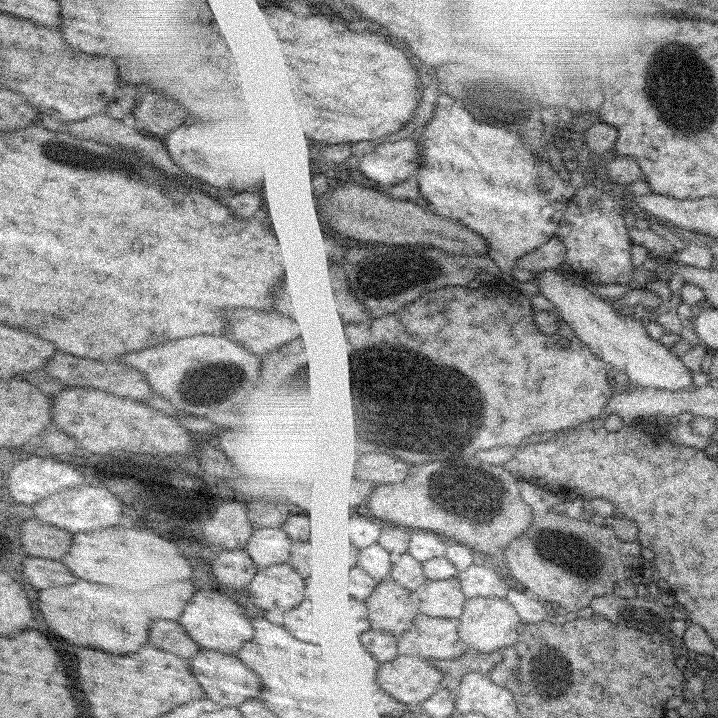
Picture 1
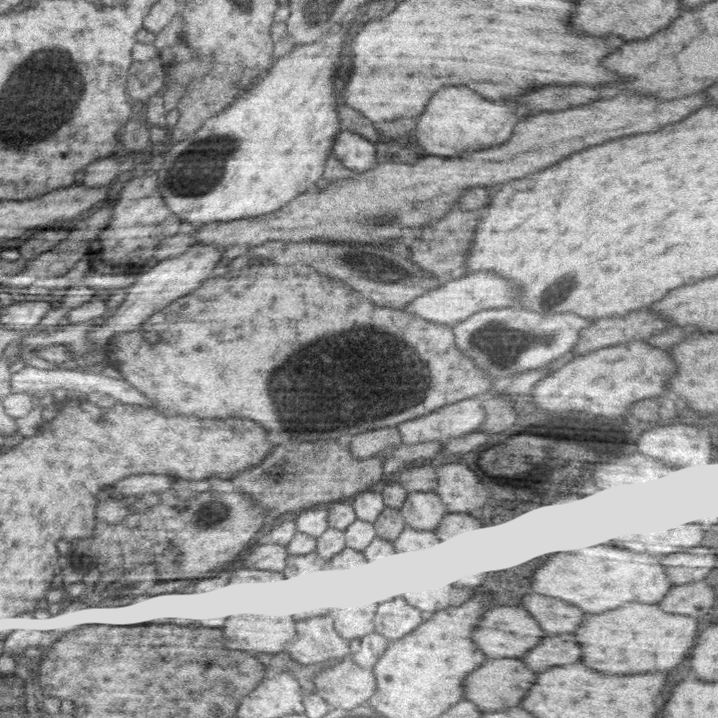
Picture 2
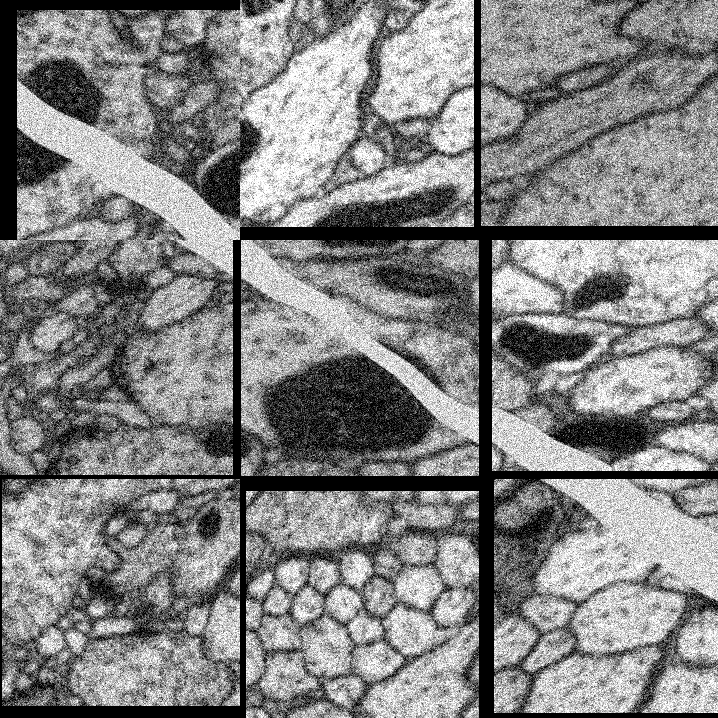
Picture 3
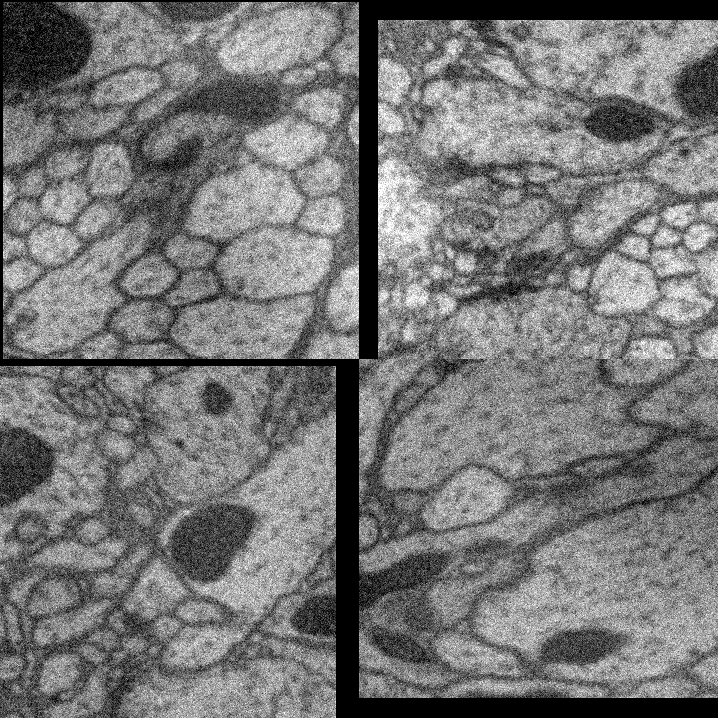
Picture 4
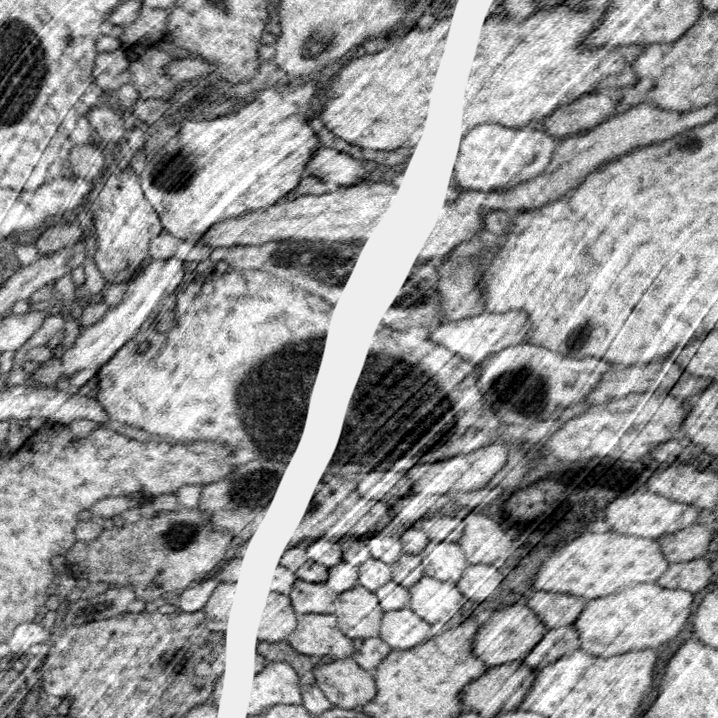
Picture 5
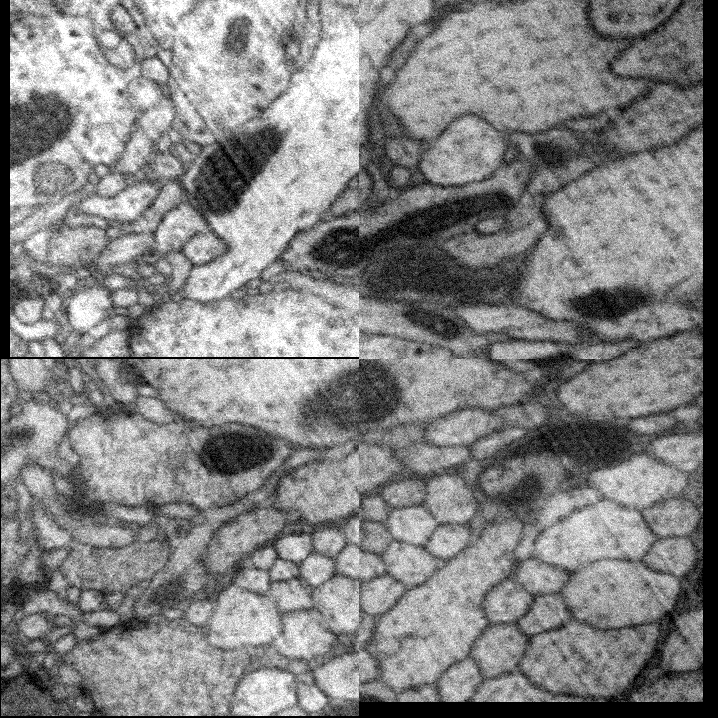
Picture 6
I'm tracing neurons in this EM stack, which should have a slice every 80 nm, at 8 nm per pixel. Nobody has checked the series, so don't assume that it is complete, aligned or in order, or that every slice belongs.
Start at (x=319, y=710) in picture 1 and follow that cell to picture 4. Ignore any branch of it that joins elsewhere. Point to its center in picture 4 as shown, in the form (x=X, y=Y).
(x=66, y=307)

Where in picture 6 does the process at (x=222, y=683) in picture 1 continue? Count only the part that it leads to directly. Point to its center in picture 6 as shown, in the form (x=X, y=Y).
(x=500, y=649)

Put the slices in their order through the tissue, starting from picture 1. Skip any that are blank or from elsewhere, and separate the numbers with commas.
1, 5, 2, 3, 4, 6

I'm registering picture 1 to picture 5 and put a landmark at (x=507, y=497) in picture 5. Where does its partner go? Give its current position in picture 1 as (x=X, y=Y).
(x=209, y=482)

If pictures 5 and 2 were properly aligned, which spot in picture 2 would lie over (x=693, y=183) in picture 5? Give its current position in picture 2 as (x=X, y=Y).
(x=666, y=164)

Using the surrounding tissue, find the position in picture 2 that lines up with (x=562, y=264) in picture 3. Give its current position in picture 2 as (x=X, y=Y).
(x=535, y=263)

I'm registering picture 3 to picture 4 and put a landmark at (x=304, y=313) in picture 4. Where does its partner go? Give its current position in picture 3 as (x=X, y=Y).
(x=657, y=663)

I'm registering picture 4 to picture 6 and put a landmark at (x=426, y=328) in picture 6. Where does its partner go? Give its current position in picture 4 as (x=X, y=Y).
(x=415, y=667)

